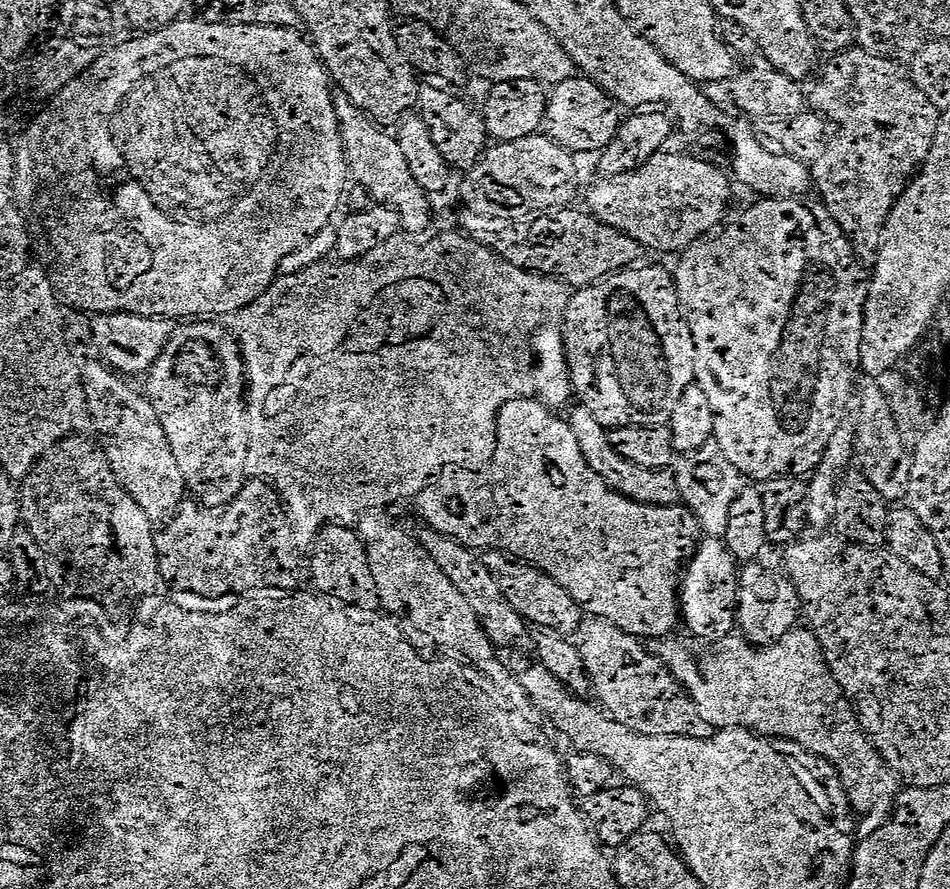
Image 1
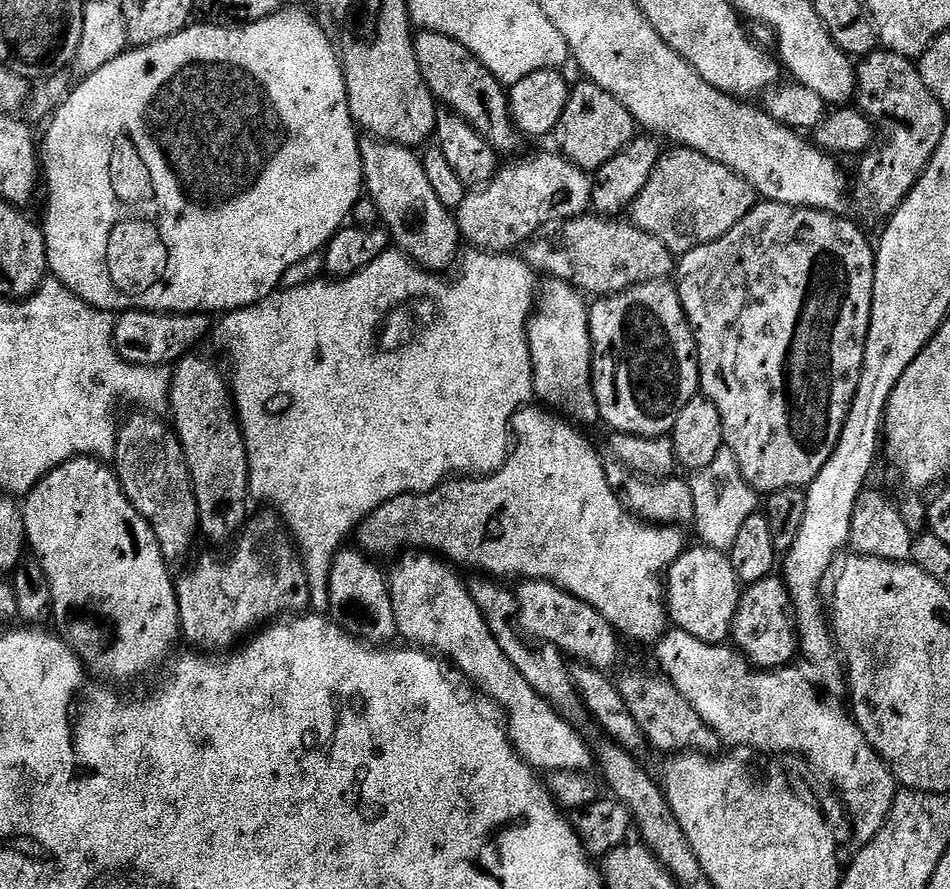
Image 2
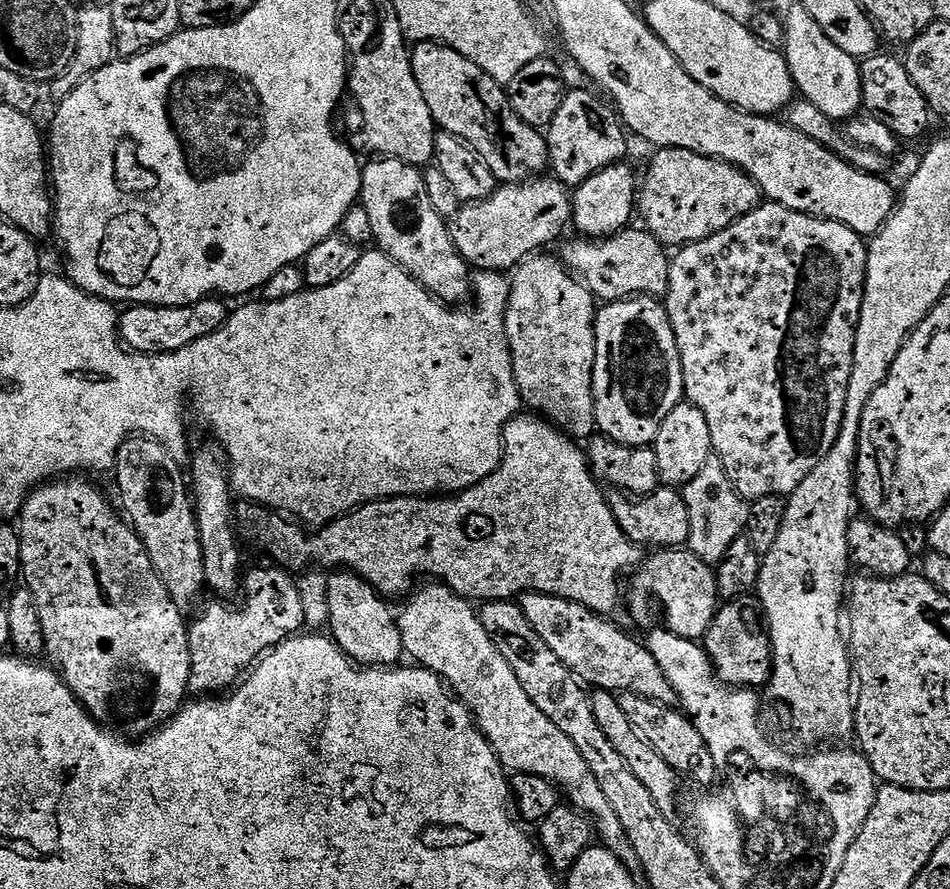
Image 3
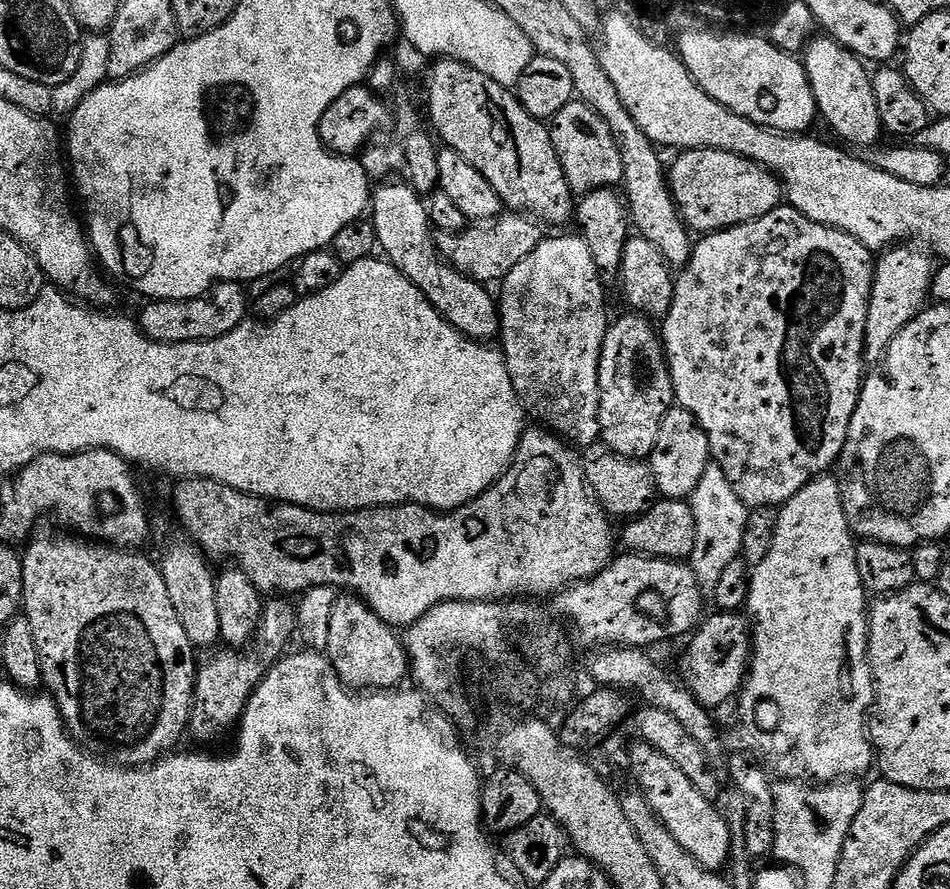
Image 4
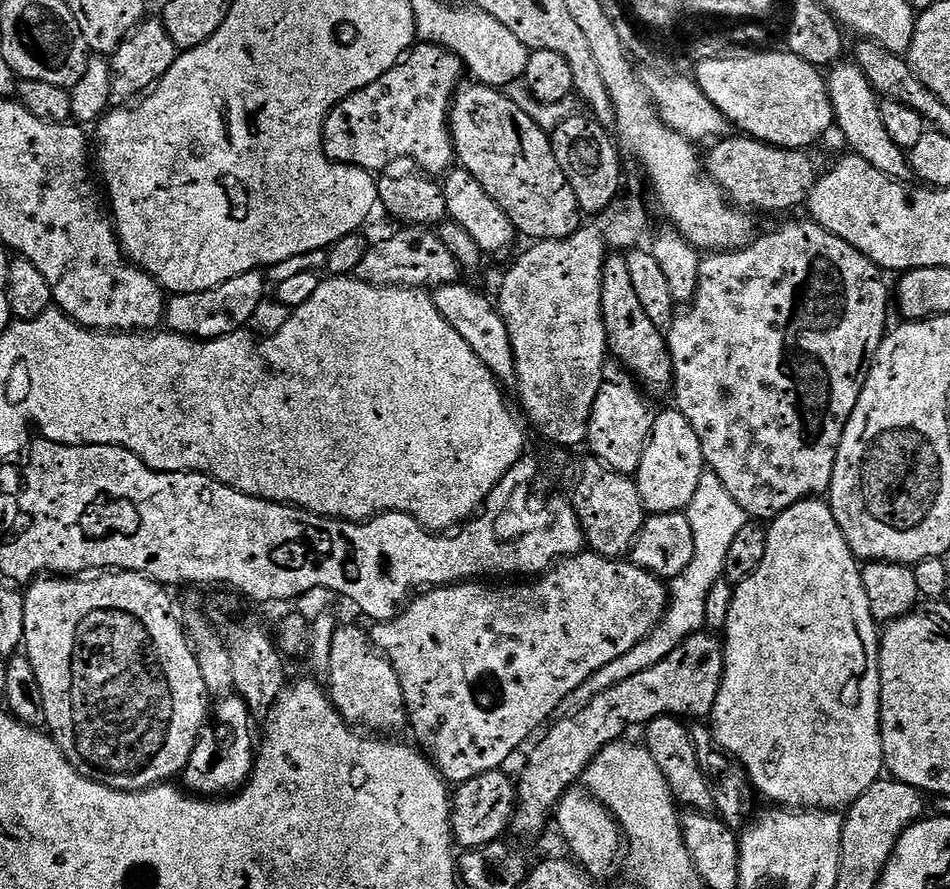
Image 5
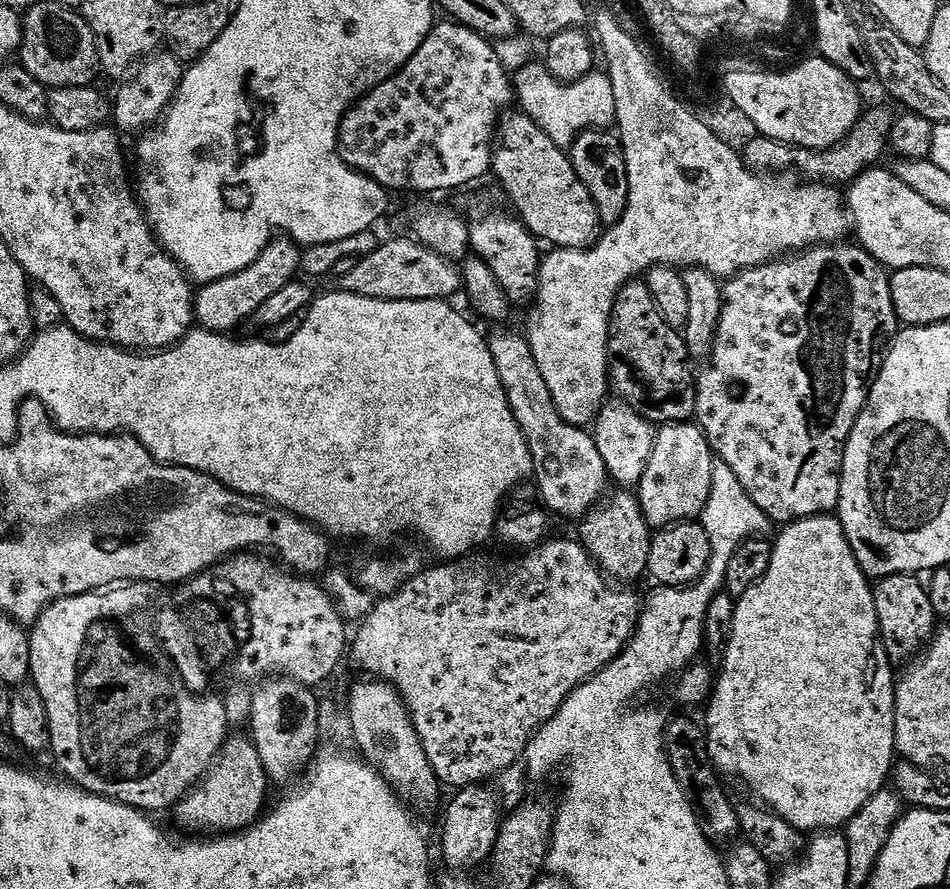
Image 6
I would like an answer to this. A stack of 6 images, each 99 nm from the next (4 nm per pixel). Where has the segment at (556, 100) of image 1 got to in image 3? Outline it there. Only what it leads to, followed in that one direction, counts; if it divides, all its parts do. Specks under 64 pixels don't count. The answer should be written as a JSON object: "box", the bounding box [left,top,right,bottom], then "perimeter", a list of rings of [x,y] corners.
{"box":[546,91,629,190],"perimeter":[[[569,91],[546,129],[551,171],[556,171],[555,179],[572,190],[604,168],[621,163],[628,152],[629,137],[615,107],[608,102],[603,104],[601,97],[592,92]]]}

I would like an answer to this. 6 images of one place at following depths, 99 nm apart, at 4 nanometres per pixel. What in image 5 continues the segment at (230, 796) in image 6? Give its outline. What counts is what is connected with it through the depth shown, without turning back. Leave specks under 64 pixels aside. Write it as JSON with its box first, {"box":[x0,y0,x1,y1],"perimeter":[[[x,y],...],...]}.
{"box":[182,694,257,798],"perimeter":[[[227,694],[221,695],[219,699],[220,701],[215,701],[214,707],[211,709],[210,715],[204,725],[204,729],[200,732],[200,737],[198,738],[198,742],[194,746],[194,750],[190,754],[190,762],[186,767],[184,767],[184,771],[182,773],[182,784],[185,789],[189,793],[195,794],[201,798],[224,798],[229,794],[235,794],[240,791],[241,788],[244,787],[245,784],[248,783],[248,777],[252,774],[252,766],[256,762],[256,753],[257,749],[254,747],[254,740],[252,744],[252,723],[254,723],[254,717],[251,712],[248,710],[248,704],[245,700],[242,699],[238,694],[231,694],[232,696],[226,696]]]}

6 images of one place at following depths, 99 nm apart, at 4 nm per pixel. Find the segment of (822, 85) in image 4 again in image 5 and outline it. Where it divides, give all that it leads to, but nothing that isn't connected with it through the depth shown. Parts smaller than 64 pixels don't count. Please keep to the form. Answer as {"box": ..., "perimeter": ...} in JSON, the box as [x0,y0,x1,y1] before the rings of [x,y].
{"box":[826,63,914,181],"perimeter":[[[844,63],[832,64],[826,76],[826,87],[832,103],[835,127],[837,129],[840,127],[845,142],[852,147],[849,149],[866,162],[870,162],[870,166],[874,166],[874,170],[886,174],[891,180],[911,181],[914,173],[905,149],[899,148],[890,138],[890,134],[886,134],[886,126],[882,126],[880,121],[881,101],[878,99],[877,91],[872,88],[866,74],[857,63]]]}

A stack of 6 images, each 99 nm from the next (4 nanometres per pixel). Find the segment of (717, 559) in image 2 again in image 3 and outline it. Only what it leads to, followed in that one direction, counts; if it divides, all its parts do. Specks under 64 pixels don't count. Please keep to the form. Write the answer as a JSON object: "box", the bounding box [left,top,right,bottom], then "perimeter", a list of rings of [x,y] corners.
{"box":[626,550,722,641],"perimeter":[[[660,550],[647,560],[648,557],[635,573],[637,576],[632,584],[632,593],[626,596],[626,608],[628,604],[637,626],[643,630],[653,627],[653,600],[664,611],[663,627],[687,640],[703,641],[722,603],[713,565],[698,558],[691,550]]]}

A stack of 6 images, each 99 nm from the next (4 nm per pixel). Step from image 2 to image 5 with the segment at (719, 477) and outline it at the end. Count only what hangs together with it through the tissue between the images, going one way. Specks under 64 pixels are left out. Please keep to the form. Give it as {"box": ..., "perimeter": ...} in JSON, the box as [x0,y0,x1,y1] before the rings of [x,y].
{"box":[570,470,746,705],"perimeter":[[[708,470],[698,482],[698,490],[694,490],[694,498],[687,506],[686,515],[690,522],[690,530],[694,530],[694,558],[690,558],[690,566],[686,566],[682,575],[671,581],[668,611],[649,636],[638,642],[638,646],[634,646],[634,650],[602,666],[602,670],[595,672],[578,691],[573,692],[570,697],[571,703],[574,702],[573,705],[586,704],[602,690],[620,684],[642,670],[650,670],[655,664],[662,662],[666,654],[673,652],[687,636],[693,636],[705,627],[706,600],[710,595],[710,586],[714,586],[714,582],[722,579],[726,566],[726,553],[730,551],[730,545],[738,535],[738,530],[742,530],[742,526],[746,523],[746,514],[742,506],[734,502],[726,486],[722,486],[715,472]]]}

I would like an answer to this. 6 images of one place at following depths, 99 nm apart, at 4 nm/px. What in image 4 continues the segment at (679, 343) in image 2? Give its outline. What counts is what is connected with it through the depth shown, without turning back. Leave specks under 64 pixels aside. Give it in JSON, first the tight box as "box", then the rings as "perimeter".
{"box":[600,314,673,461],"perimeter":[[[643,314],[627,315],[611,321],[600,351],[600,440],[617,456],[643,461],[652,455],[666,406],[673,403],[672,376],[668,372],[661,337],[657,329],[656,332],[652,329],[653,321]]]}

